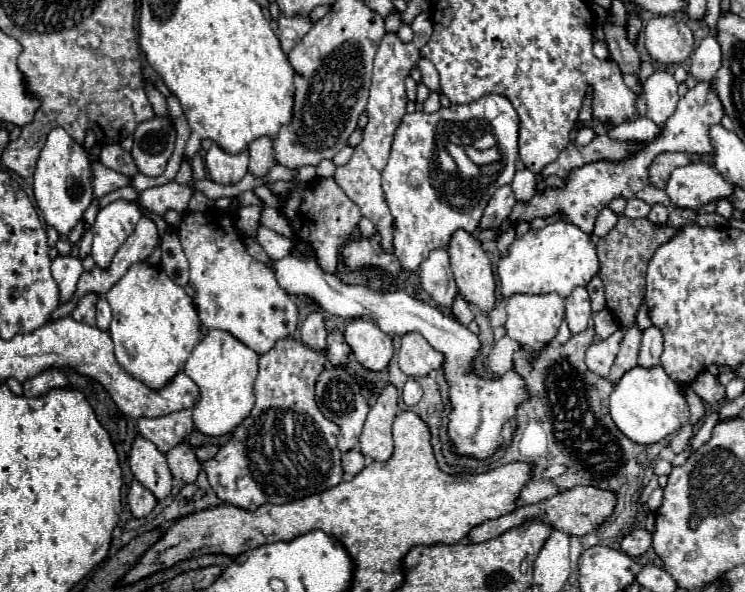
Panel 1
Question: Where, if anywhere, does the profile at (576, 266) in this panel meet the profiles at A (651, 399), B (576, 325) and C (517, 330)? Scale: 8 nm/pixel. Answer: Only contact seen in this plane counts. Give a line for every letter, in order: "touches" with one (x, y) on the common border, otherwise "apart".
A: apart
B: touches (574, 288)
C: touches (537, 294)

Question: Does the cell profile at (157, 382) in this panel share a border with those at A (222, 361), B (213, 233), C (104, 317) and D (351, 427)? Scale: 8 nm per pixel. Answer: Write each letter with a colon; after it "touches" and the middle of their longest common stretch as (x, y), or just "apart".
A: touches (190, 352)
B: touches (196, 309)
C: touches (110, 310)
D: apart

